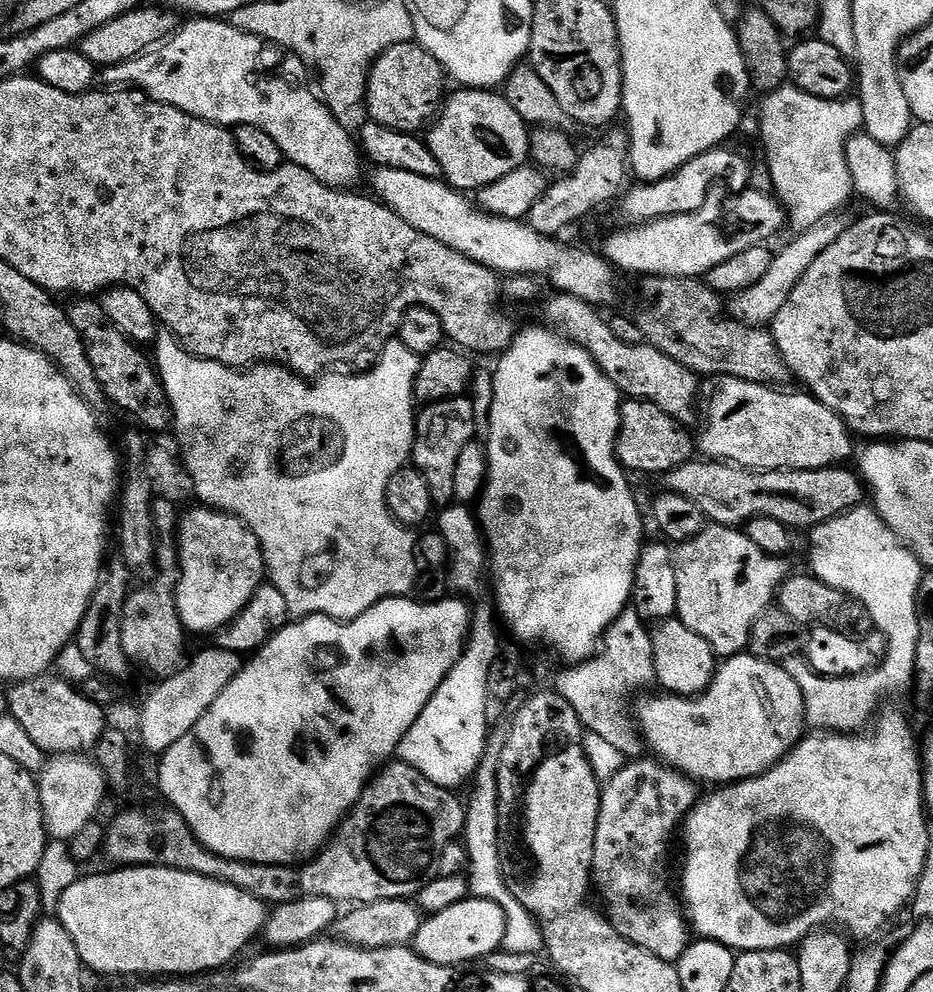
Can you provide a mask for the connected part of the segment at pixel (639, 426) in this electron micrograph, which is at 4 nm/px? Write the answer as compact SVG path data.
M625 399L620 405L620 433L616 439L616 457L620 460L620 465L632 474L635 472L663 474L682 466L694 456L693 433L691 436L684 427L681 421L675 420L673 416L666 414L658 406L651 404L649 400Z

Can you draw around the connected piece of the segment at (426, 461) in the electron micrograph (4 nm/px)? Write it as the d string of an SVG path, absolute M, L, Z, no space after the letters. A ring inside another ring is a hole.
M467 395L455 396L449 400L439 400L427 405L417 415L416 437L412 447L411 463L426 478L432 499L437 505L448 506L456 500L454 494L454 466L468 444L477 439L475 408Z

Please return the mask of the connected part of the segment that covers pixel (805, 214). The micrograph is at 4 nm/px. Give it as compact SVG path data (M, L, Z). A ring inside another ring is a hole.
M785 86L779 88L777 92L769 92L763 97L764 105L760 108L760 136L764 139L764 148L768 151L768 156L772 160L776 160L772 164L772 184L775 195L789 209L796 211L797 229L813 228L815 224L821 223L829 218L835 217L836 212L848 199L853 199L854 189L852 187L852 178L850 176L850 166L847 165L847 146L850 137L857 135L864 127L864 115L862 114L862 106L859 99L845 98L843 100L827 100L826 98L818 98L814 94L806 94L801 88L795 86Z

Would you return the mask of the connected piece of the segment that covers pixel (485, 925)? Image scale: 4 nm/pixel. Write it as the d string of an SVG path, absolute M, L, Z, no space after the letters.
M469 898L450 906L450 910L431 913L421 923L414 941L414 951L435 964L468 964L501 951L506 934L502 906L489 900Z

